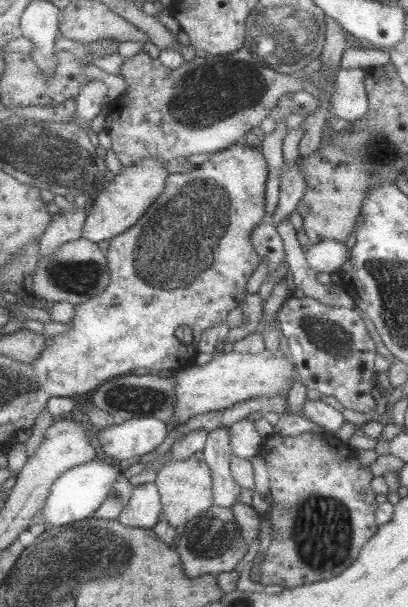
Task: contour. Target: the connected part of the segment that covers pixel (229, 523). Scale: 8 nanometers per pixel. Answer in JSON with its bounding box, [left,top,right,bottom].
[175,503,250,577]

